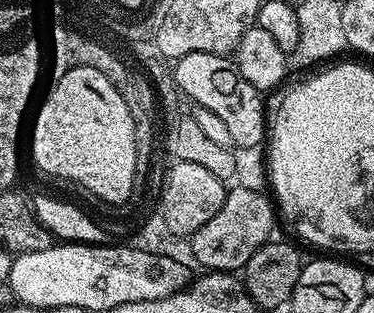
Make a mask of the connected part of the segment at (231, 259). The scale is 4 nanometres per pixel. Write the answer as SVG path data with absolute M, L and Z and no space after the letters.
M231 187L227 189L227 197L221 203L221 211L205 223L197 232L191 234L189 244L195 261L207 271L239 271L249 263L249 259L261 246L272 240L271 232L275 229L277 209L272 198L253 190Z

